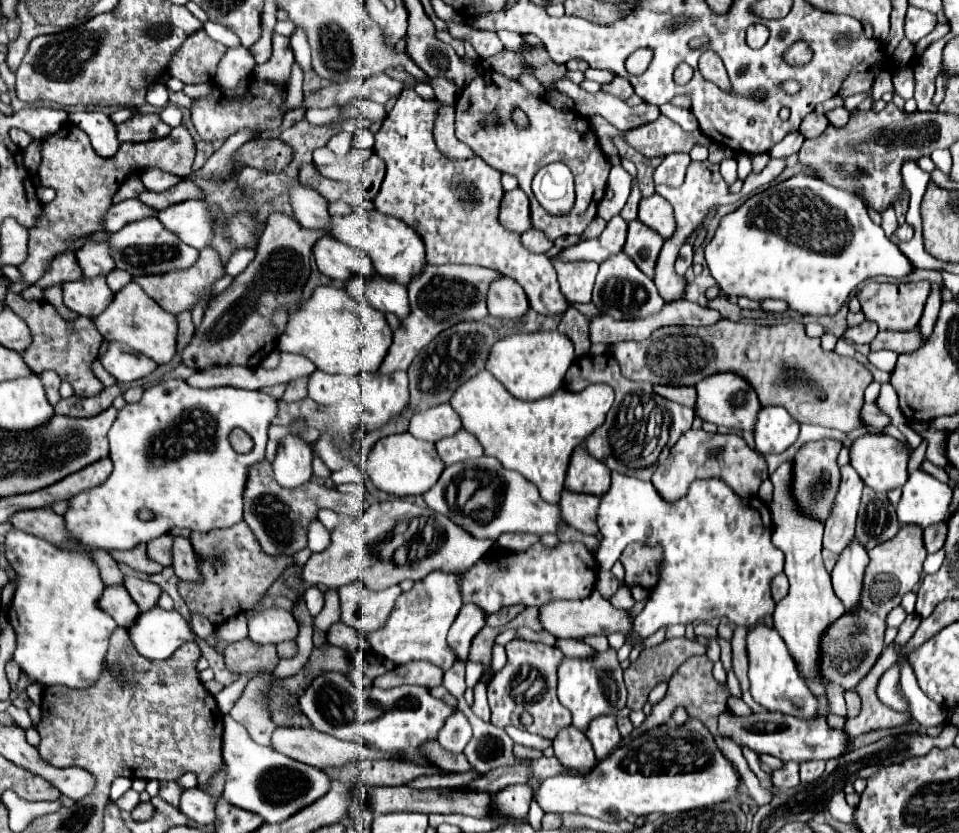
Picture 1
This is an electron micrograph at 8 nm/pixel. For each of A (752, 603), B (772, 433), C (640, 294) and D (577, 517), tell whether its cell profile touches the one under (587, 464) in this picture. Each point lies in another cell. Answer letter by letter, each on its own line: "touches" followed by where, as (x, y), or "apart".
A: touches (609, 487)
B: apart
C: apart
D: touches (583, 493)

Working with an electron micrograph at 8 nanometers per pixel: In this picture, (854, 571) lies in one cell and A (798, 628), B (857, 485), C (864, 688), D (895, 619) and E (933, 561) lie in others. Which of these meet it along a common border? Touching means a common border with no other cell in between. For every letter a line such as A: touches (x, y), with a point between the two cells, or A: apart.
A: touches (835, 593)
B: touches (847, 547)
C: apart
D: apart
E: apart

